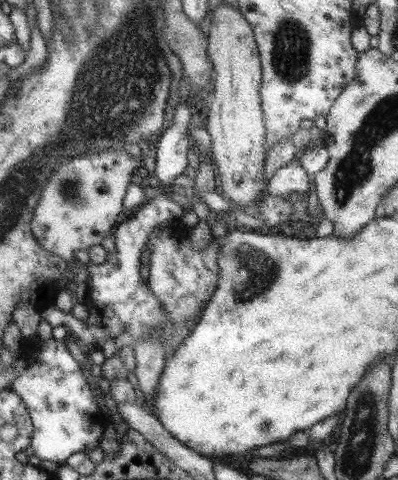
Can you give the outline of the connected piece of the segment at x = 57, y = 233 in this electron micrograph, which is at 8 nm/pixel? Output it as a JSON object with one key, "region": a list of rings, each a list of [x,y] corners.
{"region":[[[123,149],[109,150],[66,160],[54,170],[43,189],[31,228],[39,244],[50,253],[70,261],[77,250],[88,250],[113,232],[123,212],[123,196],[129,186],[129,172],[143,168],[141,158],[133,158]]]}

